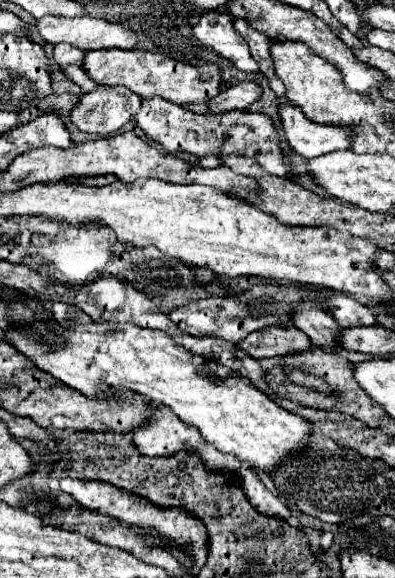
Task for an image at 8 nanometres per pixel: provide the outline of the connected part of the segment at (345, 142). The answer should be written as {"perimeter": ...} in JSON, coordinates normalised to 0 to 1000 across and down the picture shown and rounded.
{"perimeter":[[[719,178],[709,182],[709,206],[719,216],[724,240],[734,254],[770,268],[775,275],[810,272],[856,258],[881,258],[901,234],[911,230],[906,216],[810,216],[780,209],[759,185]]]}

